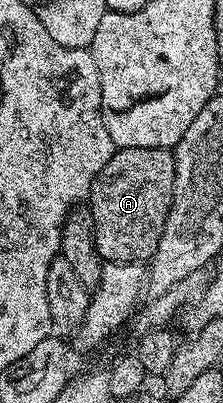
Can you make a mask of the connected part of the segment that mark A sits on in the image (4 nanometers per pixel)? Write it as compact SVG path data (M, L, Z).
M121 148L109 158L101 174L91 184L89 207L95 223L95 249L100 258L109 264L146 265L161 242L165 218L173 198L175 181L175 153L169 148Z

